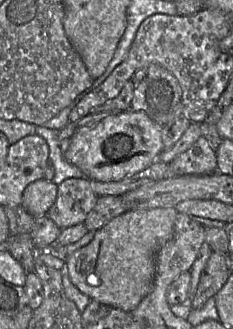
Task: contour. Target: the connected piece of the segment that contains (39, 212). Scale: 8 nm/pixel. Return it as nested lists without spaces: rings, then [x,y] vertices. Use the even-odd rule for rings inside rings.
[[[45,179],[29,184],[22,197],[22,207],[37,218],[46,215],[57,197],[58,185]]]

